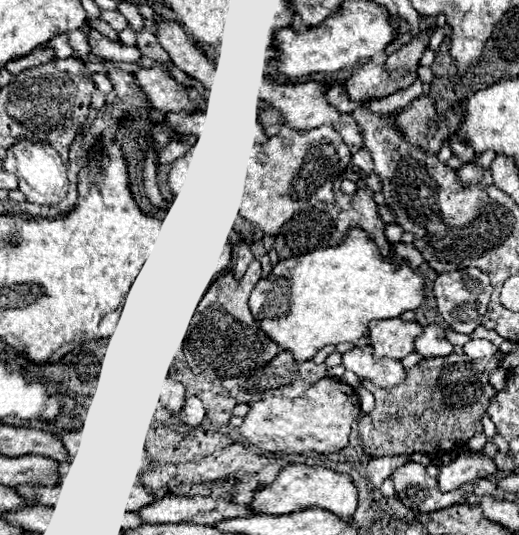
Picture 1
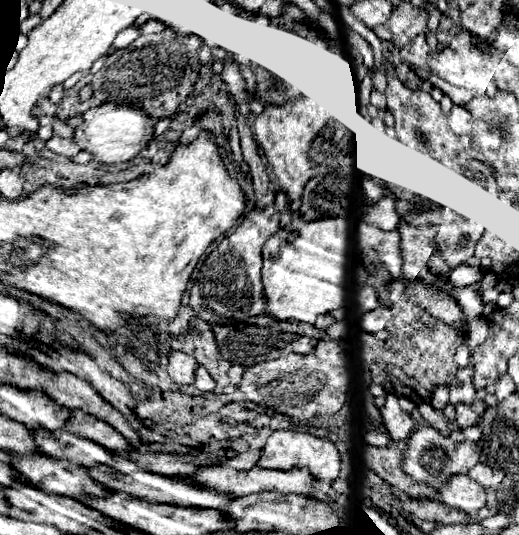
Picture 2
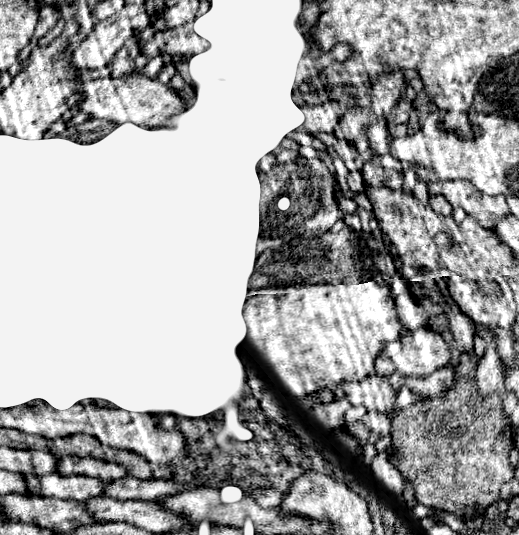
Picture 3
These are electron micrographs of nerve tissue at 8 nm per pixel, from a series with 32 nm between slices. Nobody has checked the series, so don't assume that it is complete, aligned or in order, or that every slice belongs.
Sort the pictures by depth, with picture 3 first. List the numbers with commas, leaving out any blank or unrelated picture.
3, 2, 1

